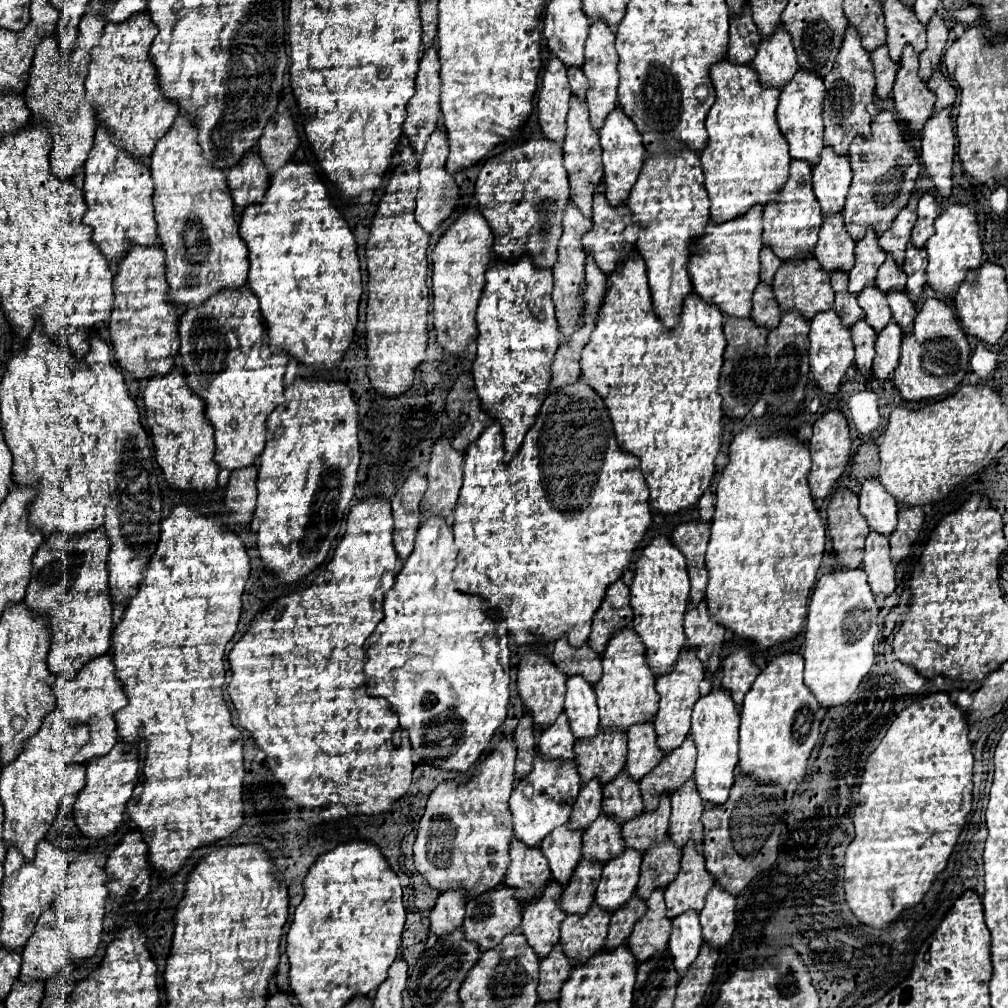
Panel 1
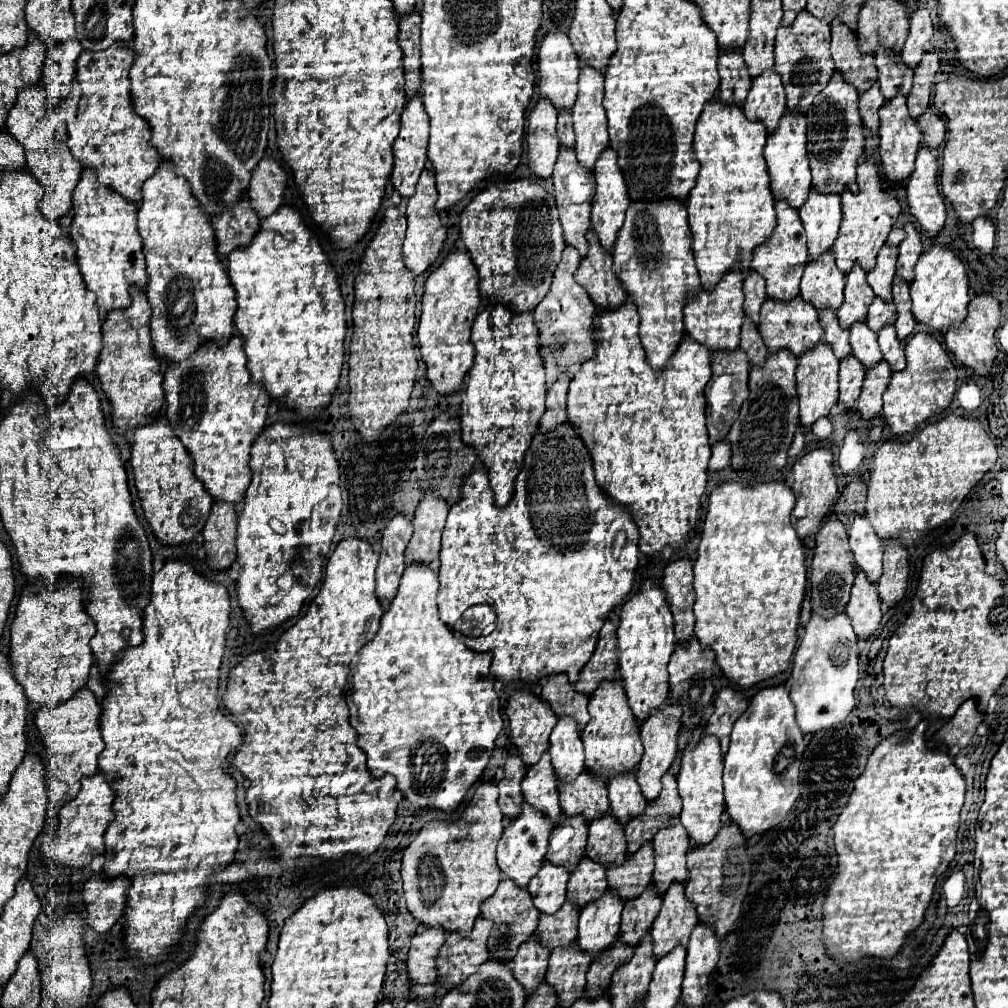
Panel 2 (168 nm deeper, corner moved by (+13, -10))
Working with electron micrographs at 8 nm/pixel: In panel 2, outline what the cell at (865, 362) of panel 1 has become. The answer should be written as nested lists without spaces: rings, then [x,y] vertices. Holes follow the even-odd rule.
[[[853,354],[843,358],[841,370],[839,370],[839,400],[845,402],[845,406],[851,410],[855,408],[855,402],[861,394],[865,370],[859,366],[859,360],[855,360]]]

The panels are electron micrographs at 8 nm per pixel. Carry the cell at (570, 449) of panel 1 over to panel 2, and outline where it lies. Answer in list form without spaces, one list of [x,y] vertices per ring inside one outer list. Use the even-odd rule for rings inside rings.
[[[563,422],[559,428],[551,430],[551,432],[537,432],[531,440],[531,446],[525,454],[525,462],[523,462],[523,468],[515,480],[515,492],[513,492],[513,498],[509,500],[509,504],[505,506],[497,506],[495,504],[495,498],[493,498],[493,492],[491,492],[491,486],[489,486],[489,474],[487,474],[487,468],[485,466],[477,466],[473,468],[465,478],[463,478],[463,484],[461,484],[461,500],[451,504],[449,506],[449,518],[447,518],[447,526],[443,530],[443,546],[441,546],[441,566],[439,566],[439,596],[437,596],[437,604],[439,604],[439,614],[441,614],[441,620],[447,624],[447,626],[455,626],[455,622],[461,618],[461,614],[475,606],[475,604],[489,604],[495,614],[497,614],[497,626],[495,630],[485,638],[467,638],[465,644],[475,650],[475,652],[491,652],[493,654],[493,662],[491,662],[491,674],[503,682],[509,682],[509,680],[525,680],[525,682],[535,682],[539,680],[541,676],[547,676],[547,674],[559,674],[559,672],[565,672],[571,682],[577,682],[577,676],[579,676],[579,670],[581,666],[591,658],[591,652],[595,650],[595,644],[597,644],[597,636],[599,636],[599,630],[603,626],[603,620],[609,616],[609,612],[621,604],[625,600],[625,596],[629,594],[631,586],[633,586],[633,576],[635,576],[635,568],[637,568],[637,554],[639,554],[639,546],[637,546],[637,540],[639,540],[639,534],[637,534],[637,526],[635,522],[631,520],[631,512],[625,510],[623,504],[615,504],[613,498],[609,498],[601,488],[599,484],[595,482],[595,470],[593,470],[593,460],[589,456],[589,450],[585,446],[585,442],[581,440],[581,436],[577,434],[577,428],[571,424],[571,422]],[[617,532],[625,532],[627,540],[625,540],[625,546],[623,546],[623,552],[619,552],[617,556],[613,554],[613,542],[615,542],[615,536]]]

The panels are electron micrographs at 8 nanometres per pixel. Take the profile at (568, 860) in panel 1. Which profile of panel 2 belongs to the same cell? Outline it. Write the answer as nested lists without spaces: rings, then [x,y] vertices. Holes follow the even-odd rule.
[[[543,860],[539,874],[535,874],[535,878],[531,878],[529,882],[533,904],[541,912],[547,912],[547,914],[557,912],[567,898],[567,878],[569,878],[569,872],[563,870],[563,866]]]

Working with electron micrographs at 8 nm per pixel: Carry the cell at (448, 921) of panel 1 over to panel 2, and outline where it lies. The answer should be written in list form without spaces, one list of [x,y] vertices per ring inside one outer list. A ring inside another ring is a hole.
[[[421,926],[421,930],[413,936],[409,958],[407,958],[407,972],[413,984],[429,984],[435,982],[435,958],[439,948],[443,946],[447,932],[443,928]]]

